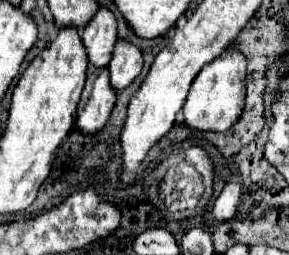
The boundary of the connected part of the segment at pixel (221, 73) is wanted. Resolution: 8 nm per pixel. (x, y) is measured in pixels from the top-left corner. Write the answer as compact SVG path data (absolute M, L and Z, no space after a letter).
M235 47L223 51L223 55L215 57L211 63L199 71L195 77L187 101L183 105L183 121L191 129L201 131L225 131L229 129L241 115L245 103L245 77L247 77L247 59Z

